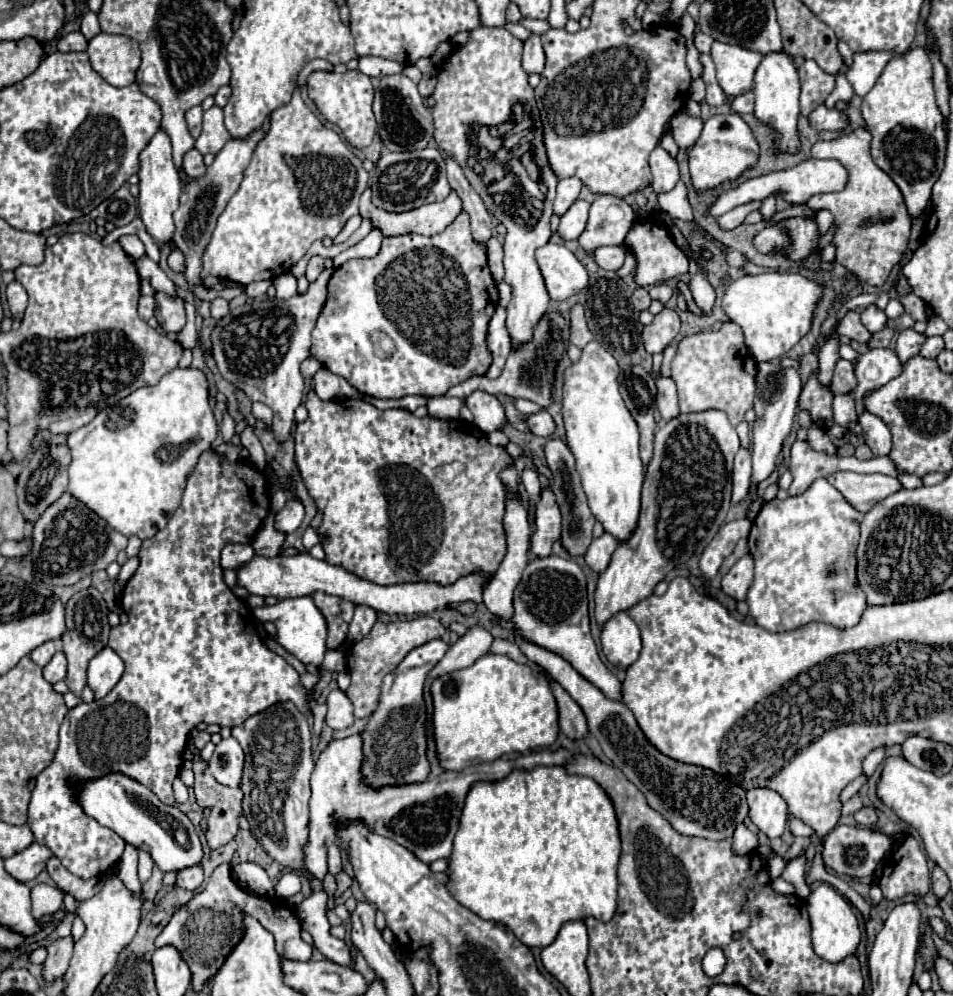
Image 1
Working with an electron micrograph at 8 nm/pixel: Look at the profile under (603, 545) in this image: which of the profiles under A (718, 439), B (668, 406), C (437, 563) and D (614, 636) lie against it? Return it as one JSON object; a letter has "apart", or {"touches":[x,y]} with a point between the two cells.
{"A":{"touches":[610,560]},"B":"apart","C":"apart","D":"apart"}

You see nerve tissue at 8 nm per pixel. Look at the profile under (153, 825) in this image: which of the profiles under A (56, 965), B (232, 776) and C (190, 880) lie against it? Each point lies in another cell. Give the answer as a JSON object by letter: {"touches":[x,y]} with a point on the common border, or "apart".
{"A":"apart","B":"apart","C":{"touches":[189,867]}}

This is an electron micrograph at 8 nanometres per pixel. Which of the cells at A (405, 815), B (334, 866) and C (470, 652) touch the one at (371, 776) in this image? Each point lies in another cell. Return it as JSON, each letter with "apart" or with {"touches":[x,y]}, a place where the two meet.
{"A":{"touches":[380,785]},"B":"apart","C":{"touches":[439,661]}}

